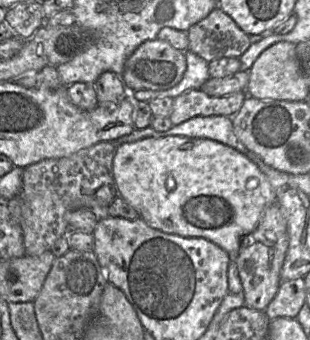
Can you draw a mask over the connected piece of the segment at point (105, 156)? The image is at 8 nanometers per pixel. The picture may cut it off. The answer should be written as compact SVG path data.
M100 142L68 157L46 159L23 170L21 200L25 255L39 256L52 250L55 242L67 234L66 214L88 209L104 212L118 196L113 175L115 142Z

